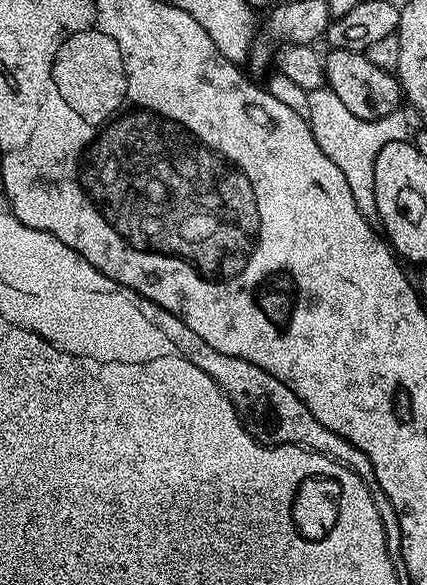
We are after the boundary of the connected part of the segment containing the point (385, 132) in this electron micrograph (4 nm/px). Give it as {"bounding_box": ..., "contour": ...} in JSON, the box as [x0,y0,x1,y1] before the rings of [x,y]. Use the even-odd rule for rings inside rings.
{"bounding_box":[306,86,411,227],"contour":[[[326,86],[307,93],[307,97],[309,98],[309,114],[306,119],[314,140],[321,150],[325,151],[325,156],[344,174],[349,190],[352,191],[353,202],[356,203],[361,216],[372,227],[378,227],[380,214],[377,213],[374,167],[382,147],[387,146],[389,142],[403,141],[410,137],[411,129],[409,130],[405,112],[401,110],[391,112],[377,120],[357,118],[342,105],[341,98]]]}

